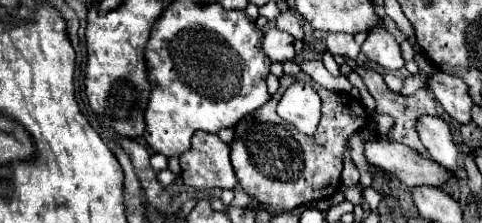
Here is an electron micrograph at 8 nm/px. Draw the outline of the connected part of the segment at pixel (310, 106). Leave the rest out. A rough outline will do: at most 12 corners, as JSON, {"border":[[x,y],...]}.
{"border":[[294,83],[278,103],[278,115],[302,133],[314,133],[320,97]]}

